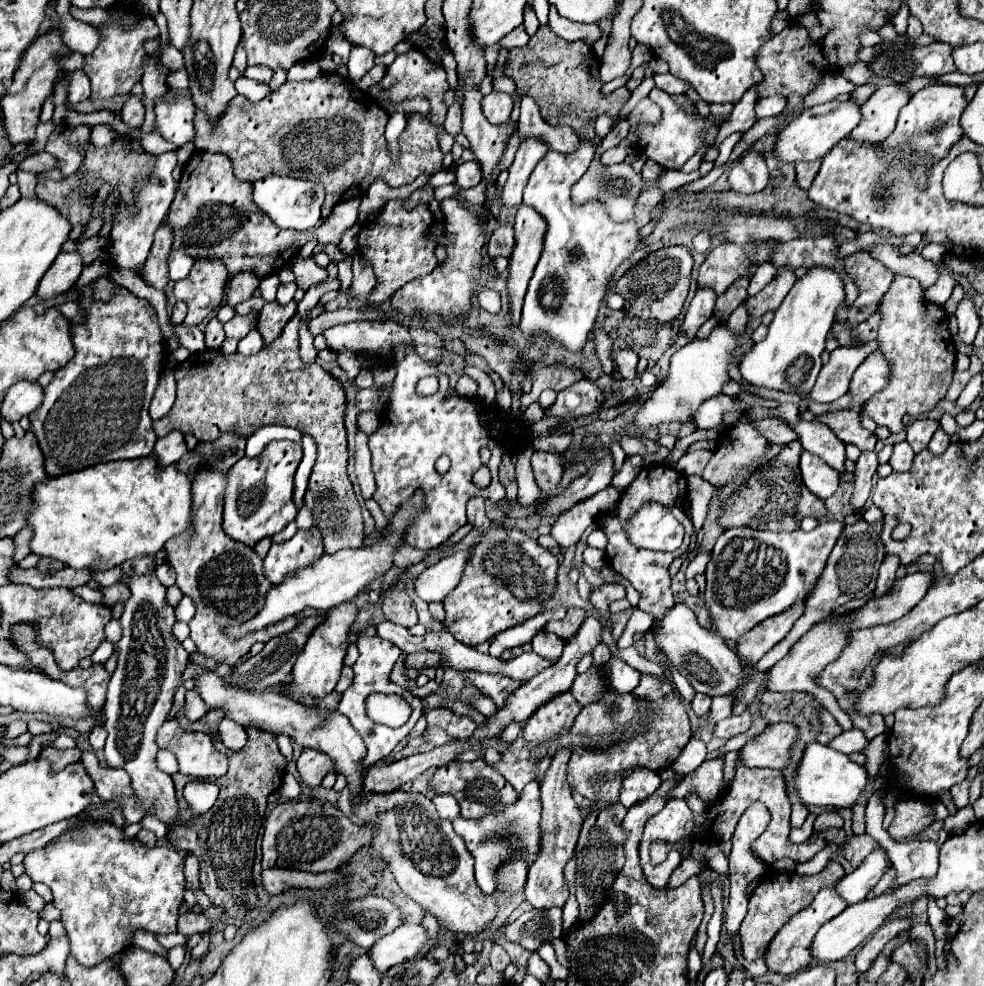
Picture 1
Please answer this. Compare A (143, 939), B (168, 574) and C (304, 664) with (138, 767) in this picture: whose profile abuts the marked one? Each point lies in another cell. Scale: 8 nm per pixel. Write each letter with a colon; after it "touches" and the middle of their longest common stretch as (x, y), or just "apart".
A: apart
B: touches (159, 580)
C: apart

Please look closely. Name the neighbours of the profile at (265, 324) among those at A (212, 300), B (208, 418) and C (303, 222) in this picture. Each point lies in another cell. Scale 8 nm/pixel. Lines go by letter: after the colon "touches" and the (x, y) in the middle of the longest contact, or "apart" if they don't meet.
A: apart
B: touches (282, 330)
C: apart

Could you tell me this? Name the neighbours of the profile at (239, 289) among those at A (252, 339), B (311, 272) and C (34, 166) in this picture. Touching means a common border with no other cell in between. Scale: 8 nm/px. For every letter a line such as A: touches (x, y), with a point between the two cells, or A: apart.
A: apart
B: apart
C: apart

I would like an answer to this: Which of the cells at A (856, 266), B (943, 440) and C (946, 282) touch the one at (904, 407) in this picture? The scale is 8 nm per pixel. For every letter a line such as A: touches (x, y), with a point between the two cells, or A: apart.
A: touches (885, 292)
B: apart
C: touches (930, 301)

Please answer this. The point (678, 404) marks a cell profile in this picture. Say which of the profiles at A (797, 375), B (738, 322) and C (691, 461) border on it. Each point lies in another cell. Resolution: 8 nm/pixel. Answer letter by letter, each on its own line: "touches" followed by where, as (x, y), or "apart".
A: touches (748, 350)
B: touches (733, 332)
C: apart

